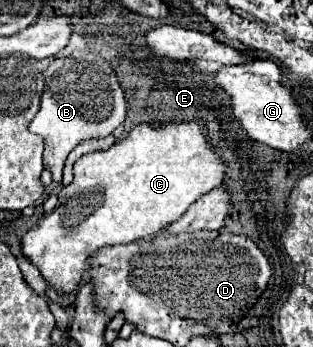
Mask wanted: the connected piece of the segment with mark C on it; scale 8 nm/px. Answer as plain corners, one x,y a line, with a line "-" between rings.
195,122
169,124
165,128
137,124
127,138
117,140
109,150
89,152
75,162
73,182
59,192
57,208
45,214
37,226
27,230
21,240
21,252
33,266
37,266
47,286
61,290
63,294
71,294
79,288
81,276
85,268
89,268
89,258
95,252
107,246
157,236
165,226
179,220
199,196
219,186
223,172
223,162
207,144

